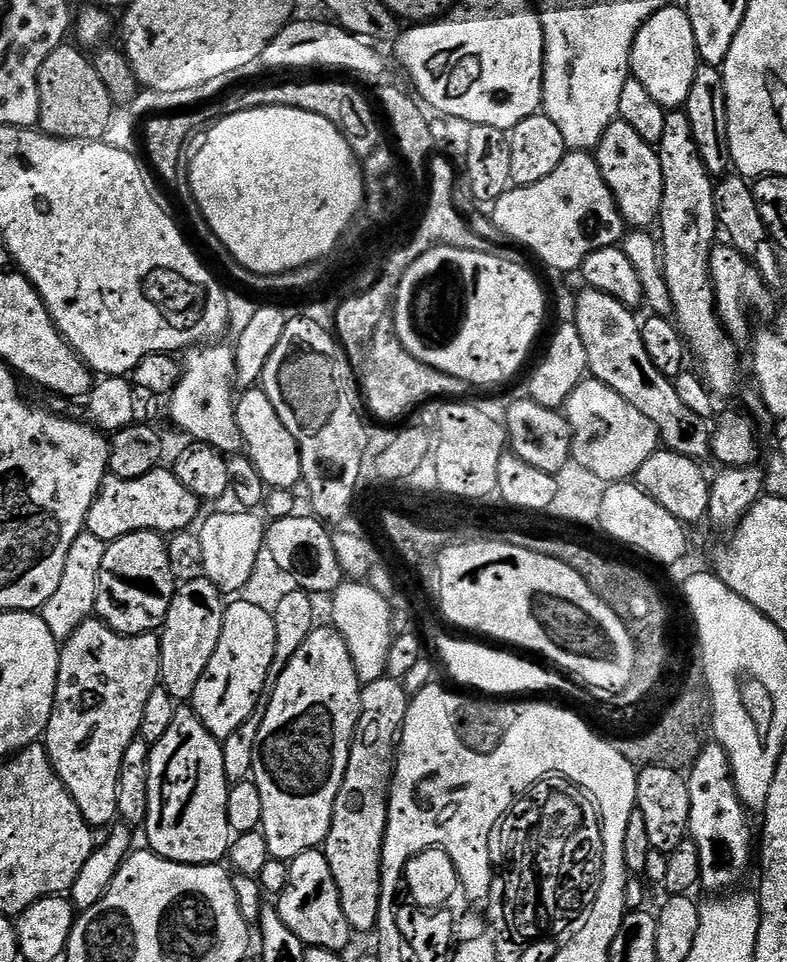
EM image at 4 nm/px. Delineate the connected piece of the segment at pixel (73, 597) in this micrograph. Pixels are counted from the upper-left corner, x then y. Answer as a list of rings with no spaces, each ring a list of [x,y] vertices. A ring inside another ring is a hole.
[[[87,530],[74,538],[74,546],[70,546],[70,554],[66,554],[66,566],[62,569],[62,582],[58,582],[58,590],[54,590],[50,602],[39,609],[38,615],[50,626],[50,634],[54,634],[57,642],[63,642],[82,626],[95,613],[96,591],[102,570],[102,558],[106,554],[108,544],[102,538],[94,538]]]

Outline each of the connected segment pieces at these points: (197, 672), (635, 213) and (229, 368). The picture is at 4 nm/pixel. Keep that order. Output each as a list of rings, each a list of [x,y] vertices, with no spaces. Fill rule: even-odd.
[[[205,578],[183,581],[176,589],[159,637],[160,684],[178,702],[191,701],[214,650],[218,650],[225,607],[225,597]]]
[[[617,118],[612,121],[606,134],[602,134],[594,155],[606,186],[610,186],[618,210],[624,215],[625,225],[636,230],[651,229],[660,219],[662,206],[662,162],[659,151],[647,144],[633,126]]]
[[[209,342],[189,348],[182,356],[182,371],[176,389],[170,394],[172,420],[197,444],[206,444],[218,452],[231,454],[241,451],[242,441],[236,421],[234,385],[236,383],[236,354],[224,342]]]

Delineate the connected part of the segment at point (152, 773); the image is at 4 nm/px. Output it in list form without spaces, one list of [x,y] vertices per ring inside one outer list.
[[[177,707],[174,714],[174,722],[170,722],[170,730],[162,734],[157,744],[151,745],[148,756],[148,844],[147,847],[155,852],[157,856],[173,860],[179,864],[220,864],[229,855],[229,849],[233,844],[234,829],[228,825],[226,818],[226,798],[228,797],[229,782],[226,778],[226,766],[222,762],[224,753],[221,741],[215,740],[210,733],[204,729],[204,723],[196,717],[191,707]]]

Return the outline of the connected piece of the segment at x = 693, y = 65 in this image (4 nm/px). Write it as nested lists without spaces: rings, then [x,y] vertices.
[[[673,6],[654,13],[638,30],[632,47],[631,75],[646,88],[658,106],[665,110],[680,110],[690,98],[695,72],[702,64],[694,42],[694,26],[690,26],[687,7]]]

